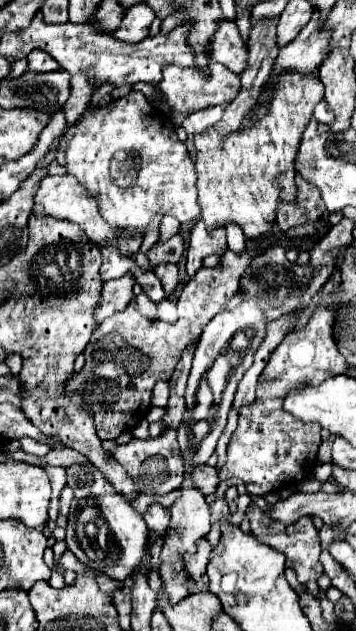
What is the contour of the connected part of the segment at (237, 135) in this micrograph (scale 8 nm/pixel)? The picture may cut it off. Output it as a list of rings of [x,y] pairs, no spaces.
[[[297,72],[281,74],[273,78],[273,98],[269,102],[269,114],[259,120],[251,122],[249,128],[239,128],[237,132],[229,134],[227,138],[221,138],[221,134],[215,128],[205,130],[203,134],[195,136],[195,148],[197,148],[197,190],[199,190],[199,206],[201,206],[201,218],[207,226],[207,230],[225,228],[227,224],[241,226],[245,238],[249,242],[265,240],[275,230],[275,216],[277,216],[277,204],[283,200],[287,204],[297,202],[297,186],[295,186],[295,158],[299,150],[299,142],[303,136],[305,126],[313,120],[313,108],[317,102],[323,100],[323,84],[313,74],[301,76]]]

